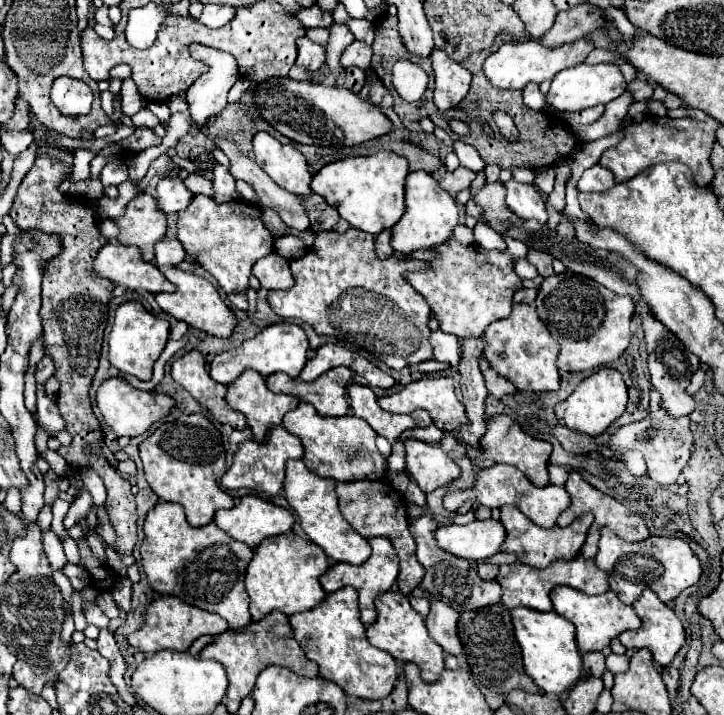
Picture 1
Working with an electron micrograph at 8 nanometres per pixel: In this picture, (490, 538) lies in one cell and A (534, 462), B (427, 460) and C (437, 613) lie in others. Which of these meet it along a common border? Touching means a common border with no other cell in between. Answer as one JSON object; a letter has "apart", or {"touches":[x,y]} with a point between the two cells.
{"A":"apart","B":"apart","C":"apart"}

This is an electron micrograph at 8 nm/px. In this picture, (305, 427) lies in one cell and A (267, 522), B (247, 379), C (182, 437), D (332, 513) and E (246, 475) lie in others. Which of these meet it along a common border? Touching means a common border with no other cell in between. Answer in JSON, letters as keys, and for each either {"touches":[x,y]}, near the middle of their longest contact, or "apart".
{"A":"apart","B":{"touches":[287,412]},"C":"apart","D":{"touches":[316,473]},"E":{"touches":[297,437]}}

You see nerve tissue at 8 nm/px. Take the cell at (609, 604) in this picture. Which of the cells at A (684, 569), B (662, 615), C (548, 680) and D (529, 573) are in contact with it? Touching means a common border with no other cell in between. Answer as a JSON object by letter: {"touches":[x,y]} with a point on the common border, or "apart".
{"A":{"touches":[619,597]},"B":{"touches":[637,617]},"C":{"touches":[574,629]},"D":{"touches":[575,589]}}

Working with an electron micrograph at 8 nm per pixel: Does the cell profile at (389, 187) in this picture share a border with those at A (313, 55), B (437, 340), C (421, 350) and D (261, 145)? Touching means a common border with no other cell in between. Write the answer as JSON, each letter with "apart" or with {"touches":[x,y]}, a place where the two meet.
{"A":"apart","B":"apart","C":{"touches":[363,231]},"D":{"touches":[310,183]}}

